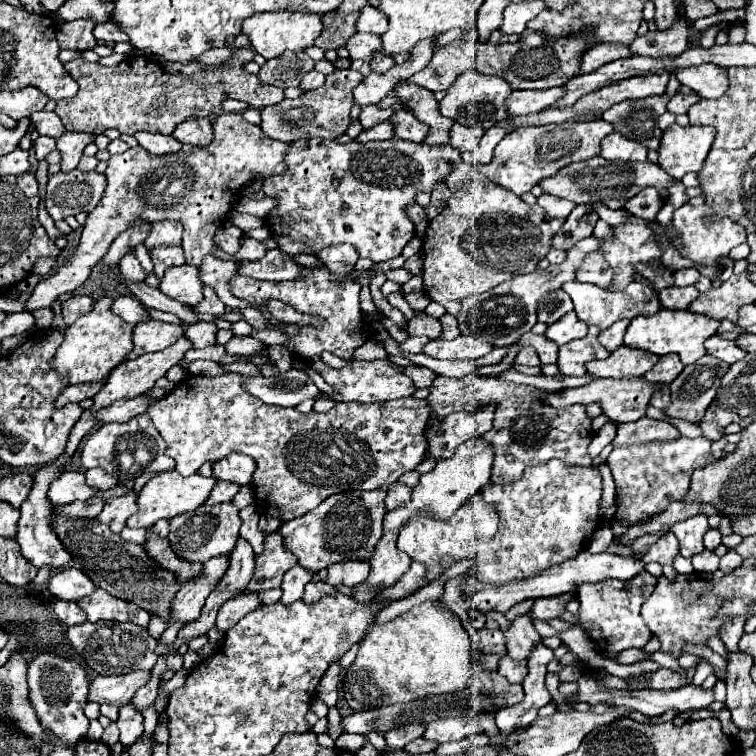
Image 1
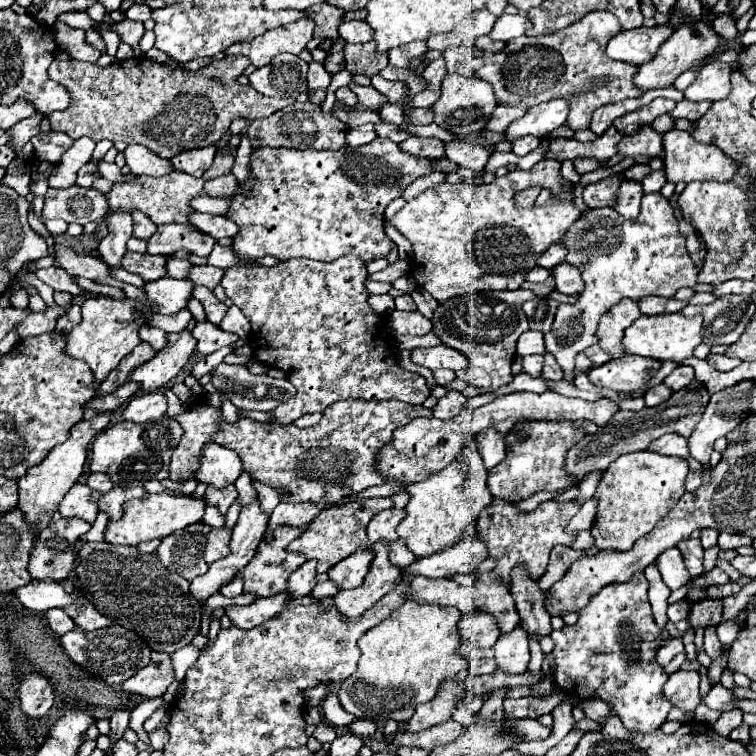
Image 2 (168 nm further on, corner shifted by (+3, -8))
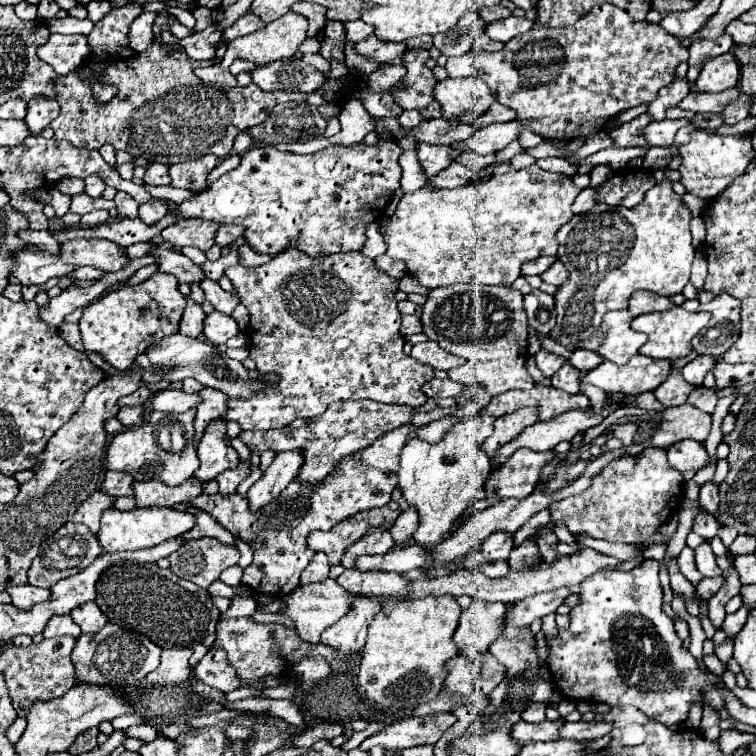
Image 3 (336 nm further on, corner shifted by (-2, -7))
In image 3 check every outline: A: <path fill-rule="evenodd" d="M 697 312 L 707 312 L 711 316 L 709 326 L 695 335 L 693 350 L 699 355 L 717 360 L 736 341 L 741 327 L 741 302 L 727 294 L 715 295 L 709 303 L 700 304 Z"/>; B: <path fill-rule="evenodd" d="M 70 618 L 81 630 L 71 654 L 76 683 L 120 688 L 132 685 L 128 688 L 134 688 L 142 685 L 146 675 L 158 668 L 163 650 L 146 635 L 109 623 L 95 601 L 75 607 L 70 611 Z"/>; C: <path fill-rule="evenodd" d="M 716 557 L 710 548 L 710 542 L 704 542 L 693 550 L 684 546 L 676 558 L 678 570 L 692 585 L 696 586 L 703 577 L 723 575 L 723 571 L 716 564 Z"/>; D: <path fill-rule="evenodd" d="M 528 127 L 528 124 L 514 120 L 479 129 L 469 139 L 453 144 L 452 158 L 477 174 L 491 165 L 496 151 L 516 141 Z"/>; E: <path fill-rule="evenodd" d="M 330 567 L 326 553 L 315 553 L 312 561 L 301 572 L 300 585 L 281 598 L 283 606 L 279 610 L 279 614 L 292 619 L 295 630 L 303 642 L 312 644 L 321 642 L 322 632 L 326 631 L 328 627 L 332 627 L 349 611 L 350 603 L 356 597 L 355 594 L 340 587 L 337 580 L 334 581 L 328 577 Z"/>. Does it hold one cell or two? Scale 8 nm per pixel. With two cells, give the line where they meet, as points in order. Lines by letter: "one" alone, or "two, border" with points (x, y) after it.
A: one
B: two, border (108, 623), (95, 633), (81, 634)
C: two, border (693, 549), (695, 567), (703, 576)
D: two, border (493, 154), (476, 153), (471, 149), (464, 149), (455, 160)
E: two, border (328, 578), (323, 578), (318, 582), (300, 584)

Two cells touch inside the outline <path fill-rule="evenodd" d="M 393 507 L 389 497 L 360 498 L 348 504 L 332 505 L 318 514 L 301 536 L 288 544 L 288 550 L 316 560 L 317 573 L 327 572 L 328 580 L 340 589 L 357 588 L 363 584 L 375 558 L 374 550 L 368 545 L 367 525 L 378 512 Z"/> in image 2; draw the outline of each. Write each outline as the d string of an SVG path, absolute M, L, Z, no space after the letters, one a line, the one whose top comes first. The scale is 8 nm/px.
M389 497L360 498L348 504L332 505L318 514L301 536L288 544L288 550L316 560L318 562L317 573L326 573L335 564L340 563L347 556L352 556L357 550L367 550L369 547L366 534L367 525L378 512L393 507L394 504Z
M371 547L357 550L328 570L328 580L333 581L340 589L357 588L367 577L374 558L375 552Z

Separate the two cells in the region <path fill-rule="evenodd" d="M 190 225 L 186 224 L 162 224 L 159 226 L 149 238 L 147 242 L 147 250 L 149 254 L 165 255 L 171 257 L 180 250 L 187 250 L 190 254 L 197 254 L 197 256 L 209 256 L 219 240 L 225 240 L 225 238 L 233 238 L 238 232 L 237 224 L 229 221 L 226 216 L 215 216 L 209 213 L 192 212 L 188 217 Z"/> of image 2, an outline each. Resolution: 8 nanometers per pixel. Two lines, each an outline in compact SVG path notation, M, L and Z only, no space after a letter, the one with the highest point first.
M192 212L188 217L190 225L214 238L216 242L225 240L225 238L233 238L238 232L237 224L229 221L226 216L215 216L209 213Z
M162 224L149 238L147 250L149 254L171 257L180 250L187 250L197 256L209 256L216 245L216 240L186 224Z

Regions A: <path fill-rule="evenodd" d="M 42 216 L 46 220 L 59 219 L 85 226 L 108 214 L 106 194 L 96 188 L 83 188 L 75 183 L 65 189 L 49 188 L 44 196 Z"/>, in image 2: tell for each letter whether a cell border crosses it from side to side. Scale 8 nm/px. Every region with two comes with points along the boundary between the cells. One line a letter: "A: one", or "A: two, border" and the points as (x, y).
A: one

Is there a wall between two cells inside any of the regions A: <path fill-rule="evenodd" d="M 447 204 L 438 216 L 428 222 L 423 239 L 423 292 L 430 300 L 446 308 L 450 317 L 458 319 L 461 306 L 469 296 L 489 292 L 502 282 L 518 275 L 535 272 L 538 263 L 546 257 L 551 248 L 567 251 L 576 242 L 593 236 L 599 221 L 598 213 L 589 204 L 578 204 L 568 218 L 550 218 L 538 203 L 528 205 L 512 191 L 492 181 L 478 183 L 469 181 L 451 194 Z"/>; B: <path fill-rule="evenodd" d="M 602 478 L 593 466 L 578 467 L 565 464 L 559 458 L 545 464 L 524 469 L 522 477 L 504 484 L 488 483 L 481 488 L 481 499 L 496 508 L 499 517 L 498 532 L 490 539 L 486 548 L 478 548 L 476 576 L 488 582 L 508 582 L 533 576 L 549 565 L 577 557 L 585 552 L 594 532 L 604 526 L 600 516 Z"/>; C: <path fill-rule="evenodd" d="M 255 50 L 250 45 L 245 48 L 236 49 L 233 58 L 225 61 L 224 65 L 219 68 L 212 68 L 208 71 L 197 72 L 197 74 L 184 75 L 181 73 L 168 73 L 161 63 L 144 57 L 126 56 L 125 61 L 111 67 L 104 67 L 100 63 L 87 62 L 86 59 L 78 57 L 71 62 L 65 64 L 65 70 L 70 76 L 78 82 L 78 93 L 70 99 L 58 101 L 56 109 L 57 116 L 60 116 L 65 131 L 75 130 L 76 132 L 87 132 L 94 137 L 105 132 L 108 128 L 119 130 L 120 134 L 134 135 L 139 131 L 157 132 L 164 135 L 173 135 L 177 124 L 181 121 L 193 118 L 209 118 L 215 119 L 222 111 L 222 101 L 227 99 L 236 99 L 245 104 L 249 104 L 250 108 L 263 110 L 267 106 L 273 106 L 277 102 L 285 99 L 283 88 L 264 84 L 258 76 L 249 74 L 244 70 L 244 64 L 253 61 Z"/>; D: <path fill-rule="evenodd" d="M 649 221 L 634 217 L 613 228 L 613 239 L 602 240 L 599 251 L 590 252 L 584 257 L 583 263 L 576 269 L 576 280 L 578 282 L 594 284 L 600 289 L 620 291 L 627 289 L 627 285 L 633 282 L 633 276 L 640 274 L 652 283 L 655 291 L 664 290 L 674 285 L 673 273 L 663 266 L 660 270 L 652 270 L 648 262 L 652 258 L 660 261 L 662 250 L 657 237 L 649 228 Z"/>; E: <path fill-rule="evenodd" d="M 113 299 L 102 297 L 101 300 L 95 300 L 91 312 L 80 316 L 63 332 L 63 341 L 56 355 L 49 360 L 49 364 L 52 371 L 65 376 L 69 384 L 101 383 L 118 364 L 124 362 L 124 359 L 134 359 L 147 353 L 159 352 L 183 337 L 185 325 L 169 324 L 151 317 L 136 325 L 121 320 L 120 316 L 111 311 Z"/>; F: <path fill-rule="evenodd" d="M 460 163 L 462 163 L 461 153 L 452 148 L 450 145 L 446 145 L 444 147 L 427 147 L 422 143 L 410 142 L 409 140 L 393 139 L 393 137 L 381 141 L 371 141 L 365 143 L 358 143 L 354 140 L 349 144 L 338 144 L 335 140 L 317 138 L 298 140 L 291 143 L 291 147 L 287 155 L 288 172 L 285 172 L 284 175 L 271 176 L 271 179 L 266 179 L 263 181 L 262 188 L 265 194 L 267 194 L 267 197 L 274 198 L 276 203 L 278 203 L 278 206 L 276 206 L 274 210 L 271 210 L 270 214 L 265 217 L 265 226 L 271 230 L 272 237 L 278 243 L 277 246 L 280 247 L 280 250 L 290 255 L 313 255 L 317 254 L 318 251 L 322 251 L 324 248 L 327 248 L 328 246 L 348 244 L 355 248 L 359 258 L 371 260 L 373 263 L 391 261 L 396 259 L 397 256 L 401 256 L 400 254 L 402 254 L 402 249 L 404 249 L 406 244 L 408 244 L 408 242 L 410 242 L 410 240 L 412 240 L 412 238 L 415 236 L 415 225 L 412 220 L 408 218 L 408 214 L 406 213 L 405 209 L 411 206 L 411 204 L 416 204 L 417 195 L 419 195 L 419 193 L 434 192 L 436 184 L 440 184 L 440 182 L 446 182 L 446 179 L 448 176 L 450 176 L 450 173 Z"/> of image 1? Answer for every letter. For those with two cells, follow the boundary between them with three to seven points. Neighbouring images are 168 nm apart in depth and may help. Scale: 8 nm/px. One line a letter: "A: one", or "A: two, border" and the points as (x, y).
A: two, border (565, 219), (552, 240), (552, 247)
B: one
C: one
D: two, border (599, 251), (601, 250), (604, 253), (607, 264), (613, 271), (614, 282), (611, 288)
E: two, border (134, 325), (131, 331), (132, 347), (125, 358)
F: one

